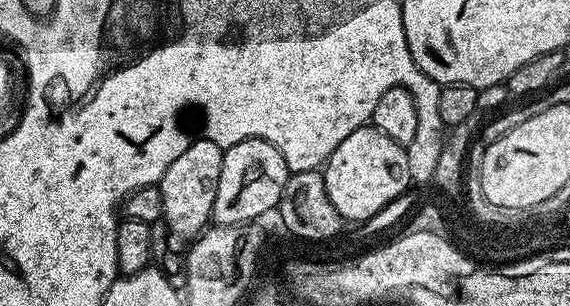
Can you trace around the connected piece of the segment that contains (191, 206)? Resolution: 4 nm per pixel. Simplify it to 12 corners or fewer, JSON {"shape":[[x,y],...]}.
{"shape":[[197,137],[158,185],[169,235],[212,222],[225,147]]}

